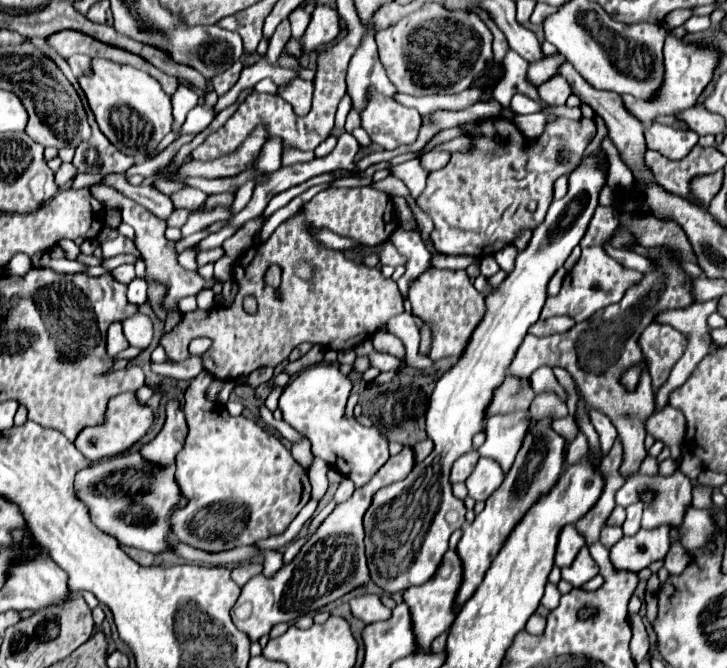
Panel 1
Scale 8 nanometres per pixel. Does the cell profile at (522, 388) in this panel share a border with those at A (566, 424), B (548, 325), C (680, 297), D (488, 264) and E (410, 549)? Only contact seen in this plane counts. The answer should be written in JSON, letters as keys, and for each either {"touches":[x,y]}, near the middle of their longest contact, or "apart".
{"A":"apart","B":"apart","C":{"touches":[517,375]},"D":"apart","E":{"touches":[491,396]}}

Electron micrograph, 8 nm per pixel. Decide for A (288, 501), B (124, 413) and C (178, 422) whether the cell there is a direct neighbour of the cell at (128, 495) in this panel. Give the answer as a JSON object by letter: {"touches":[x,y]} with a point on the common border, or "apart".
{"A":{"touches":[177,504]},"B":{"touches":[108,457]},"C":{"touches":[153,463]}}

